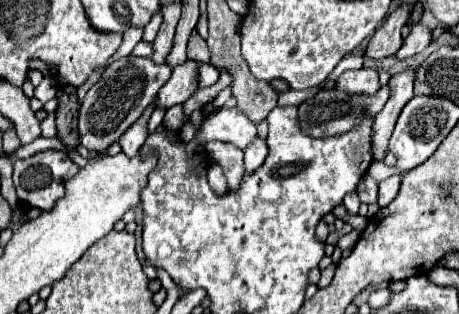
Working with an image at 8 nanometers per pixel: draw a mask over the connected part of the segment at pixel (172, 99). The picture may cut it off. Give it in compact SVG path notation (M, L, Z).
M187 60L185 64L173 68L171 78L157 92L155 108L167 110L167 108L171 108L175 104L183 104L185 100L189 100L189 96L195 90L197 90L197 62Z

